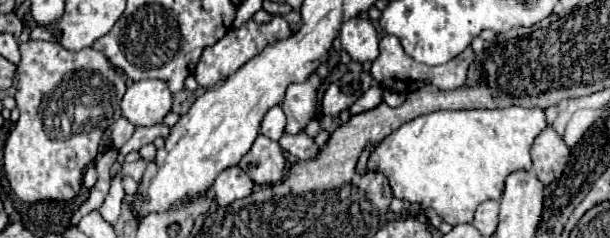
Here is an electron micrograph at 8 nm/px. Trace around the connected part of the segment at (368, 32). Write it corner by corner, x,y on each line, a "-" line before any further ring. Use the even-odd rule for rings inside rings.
350,18
340,30
342,48
354,62
374,62
378,58
378,32
368,18

